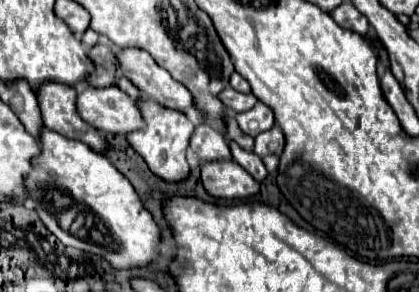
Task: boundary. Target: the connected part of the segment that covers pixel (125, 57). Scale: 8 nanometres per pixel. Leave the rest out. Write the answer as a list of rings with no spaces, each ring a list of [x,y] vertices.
[[[121,49],[117,51],[117,59],[119,73],[131,79],[147,99],[191,117],[195,103],[189,89],[185,89],[163,67],[159,67],[149,53],[141,49]]]

